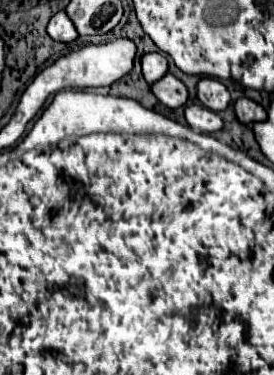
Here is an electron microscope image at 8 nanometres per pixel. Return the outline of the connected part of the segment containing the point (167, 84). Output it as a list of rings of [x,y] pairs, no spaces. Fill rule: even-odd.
[[[166,73],[160,81],[156,81],[152,85],[152,93],[170,109],[178,109],[188,101],[186,85],[180,79],[176,79],[172,73]]]

